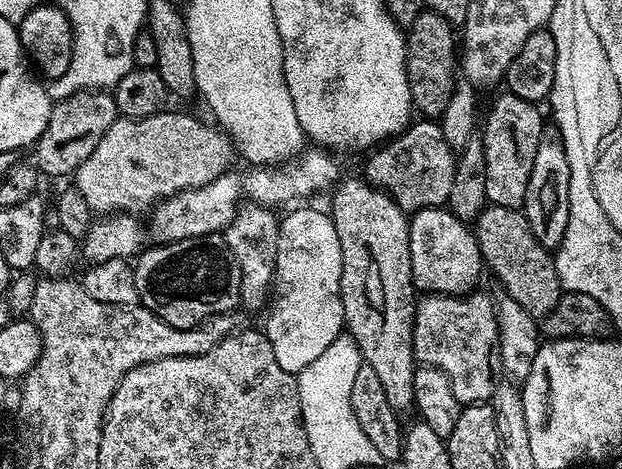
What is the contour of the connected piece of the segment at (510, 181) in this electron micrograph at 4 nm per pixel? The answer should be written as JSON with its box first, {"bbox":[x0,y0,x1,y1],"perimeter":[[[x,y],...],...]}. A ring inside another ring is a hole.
{"bbox":[481,92,545,209],"perimeter":[[[510,92],[491,106],[487,123],[482,123],[481,137],[485,148],[485,192],[492,206],[520,209],[525,200],[525,188],[529,188],[529,172],[533,172],[533,160],[537,157],[537,144],[543,135],[545,119],[539,115],[540,107]]]}

